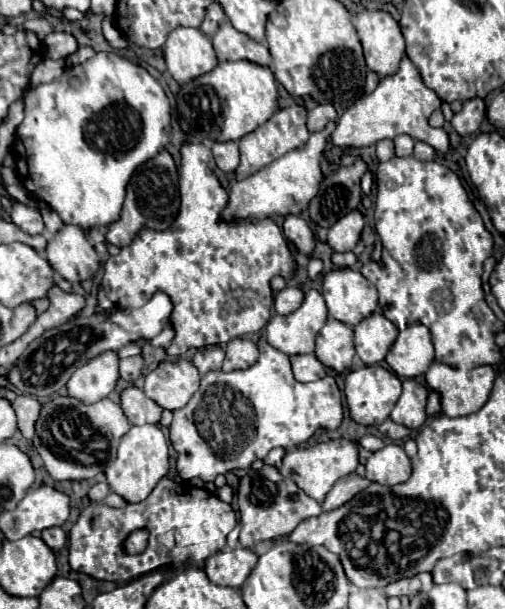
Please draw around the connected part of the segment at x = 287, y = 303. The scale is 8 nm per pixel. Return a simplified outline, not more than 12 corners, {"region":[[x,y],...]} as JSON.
{"region":[[299,287],[275,293],[275,311],[289,315],[301,307],[305,293]]}

